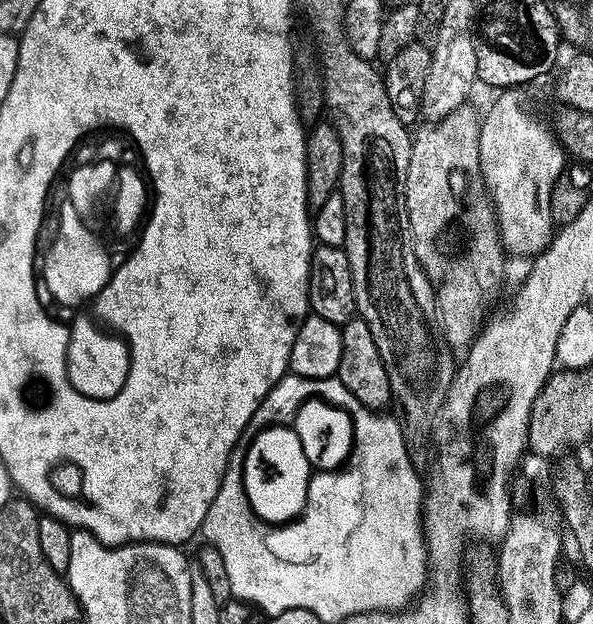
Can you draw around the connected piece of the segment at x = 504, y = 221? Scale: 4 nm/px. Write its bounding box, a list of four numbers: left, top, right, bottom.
[479,89,569,257]

